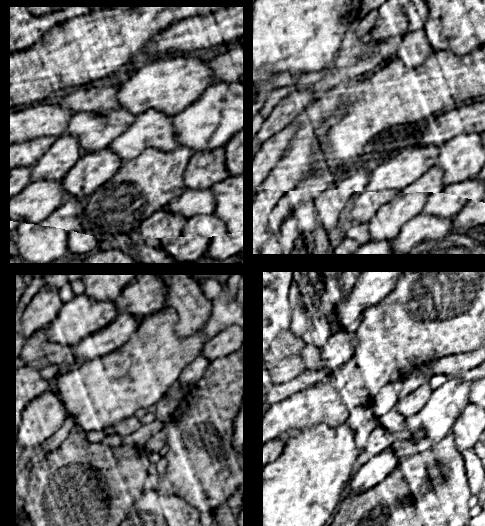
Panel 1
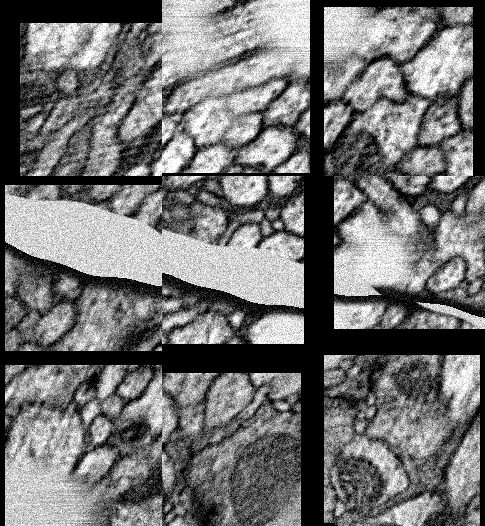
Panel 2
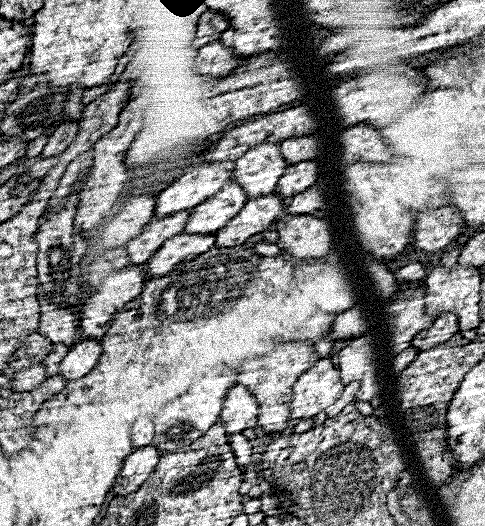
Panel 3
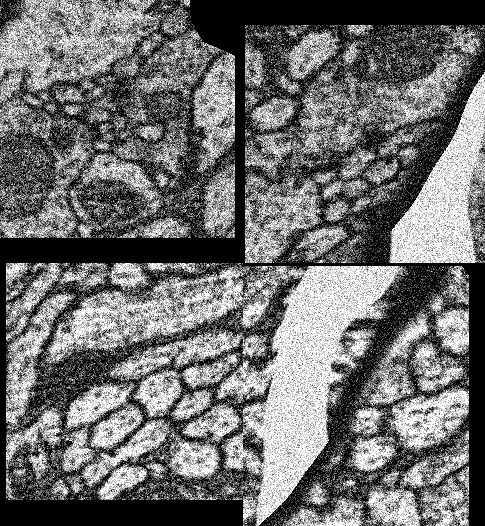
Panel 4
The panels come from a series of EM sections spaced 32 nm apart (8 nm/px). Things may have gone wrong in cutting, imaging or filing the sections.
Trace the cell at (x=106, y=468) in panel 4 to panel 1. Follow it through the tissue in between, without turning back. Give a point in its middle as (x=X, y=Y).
(x=388, y=223)

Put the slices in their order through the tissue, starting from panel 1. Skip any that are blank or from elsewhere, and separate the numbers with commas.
1, 2, 3, 4

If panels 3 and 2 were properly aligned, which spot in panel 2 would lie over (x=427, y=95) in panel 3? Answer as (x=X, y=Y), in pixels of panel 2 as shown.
(x=435, y=33)

